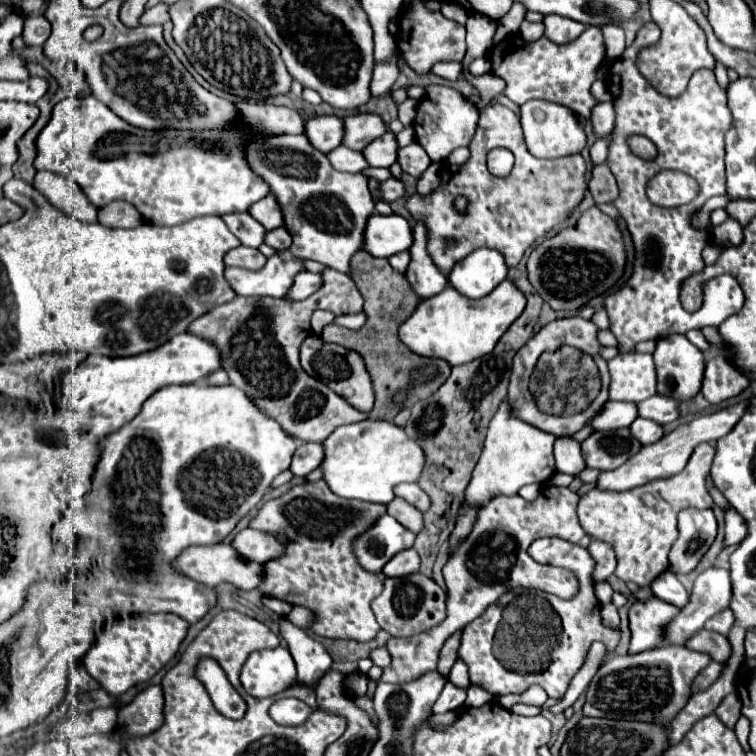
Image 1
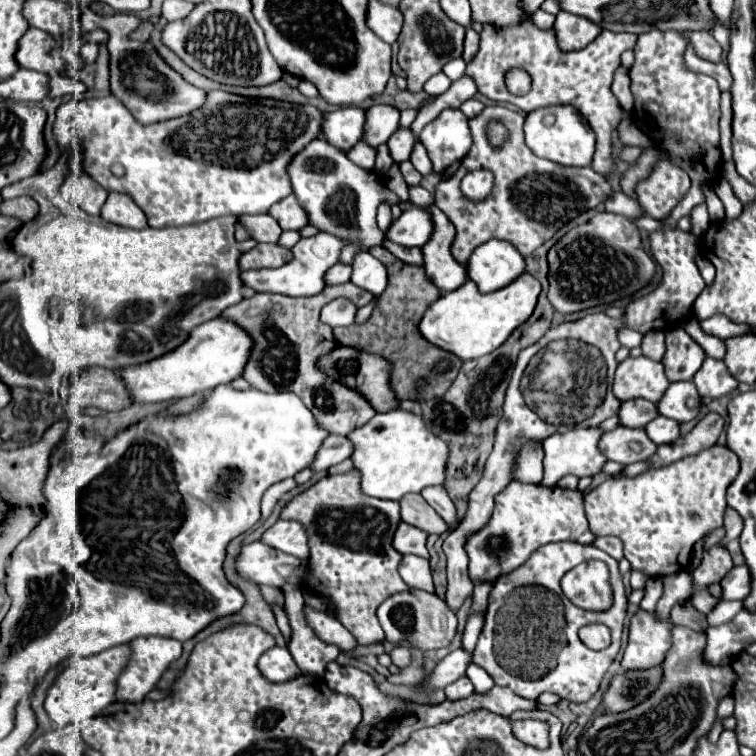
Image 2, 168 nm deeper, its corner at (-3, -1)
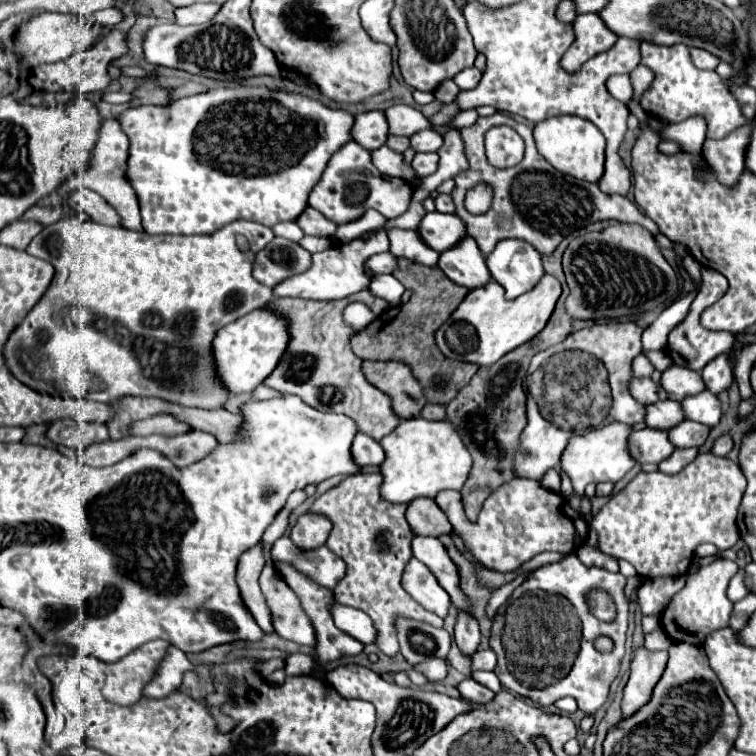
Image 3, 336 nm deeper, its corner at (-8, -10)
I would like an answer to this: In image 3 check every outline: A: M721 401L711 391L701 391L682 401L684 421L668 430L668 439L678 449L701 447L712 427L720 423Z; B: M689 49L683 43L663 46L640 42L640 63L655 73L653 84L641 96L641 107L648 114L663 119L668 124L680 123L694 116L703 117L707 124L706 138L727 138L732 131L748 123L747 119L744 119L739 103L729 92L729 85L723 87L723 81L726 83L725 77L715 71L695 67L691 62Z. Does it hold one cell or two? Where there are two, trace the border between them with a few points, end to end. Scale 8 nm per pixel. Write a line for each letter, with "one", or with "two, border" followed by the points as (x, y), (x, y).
A: two, border (684, 420), (688, 418), (702, 422), (711, 428)
B: one

